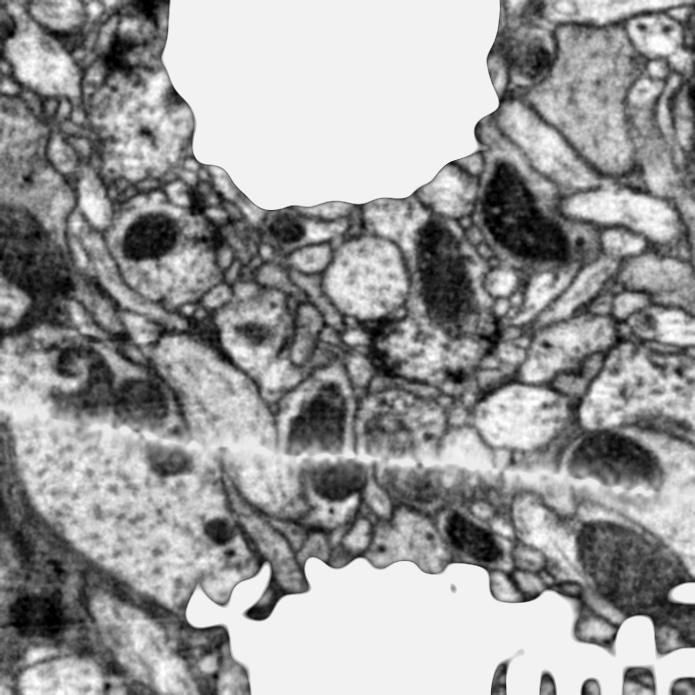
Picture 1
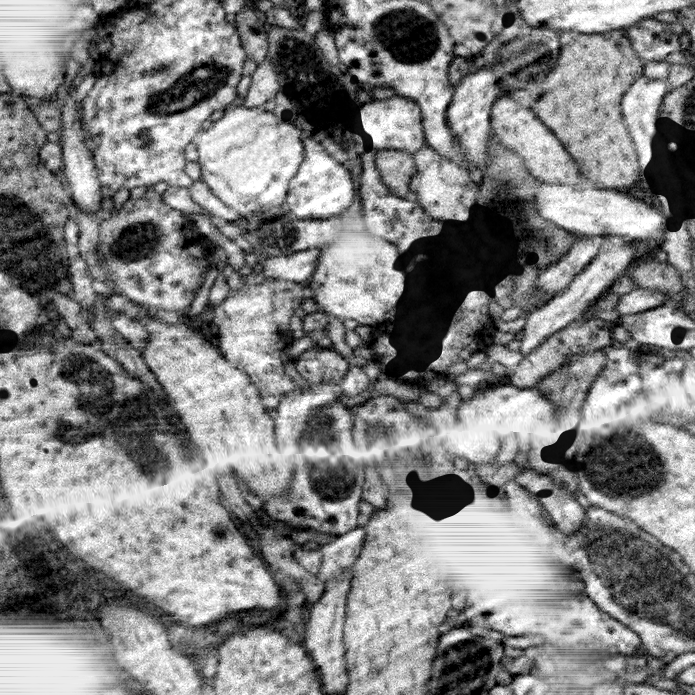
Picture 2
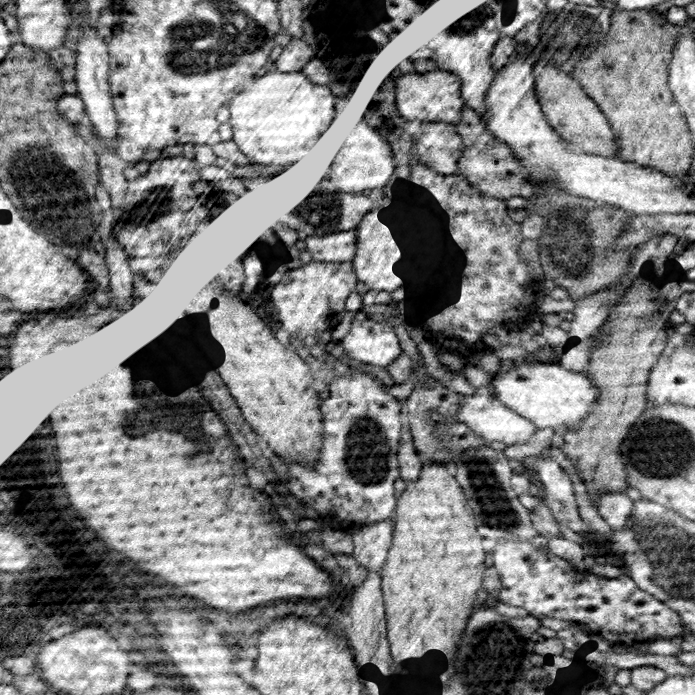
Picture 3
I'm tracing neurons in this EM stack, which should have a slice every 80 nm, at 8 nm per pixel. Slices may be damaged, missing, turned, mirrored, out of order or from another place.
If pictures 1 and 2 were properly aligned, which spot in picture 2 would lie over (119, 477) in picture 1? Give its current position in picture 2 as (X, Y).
(105, 480)

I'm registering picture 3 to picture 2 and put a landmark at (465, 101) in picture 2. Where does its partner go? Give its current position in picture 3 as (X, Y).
(512, 76)

